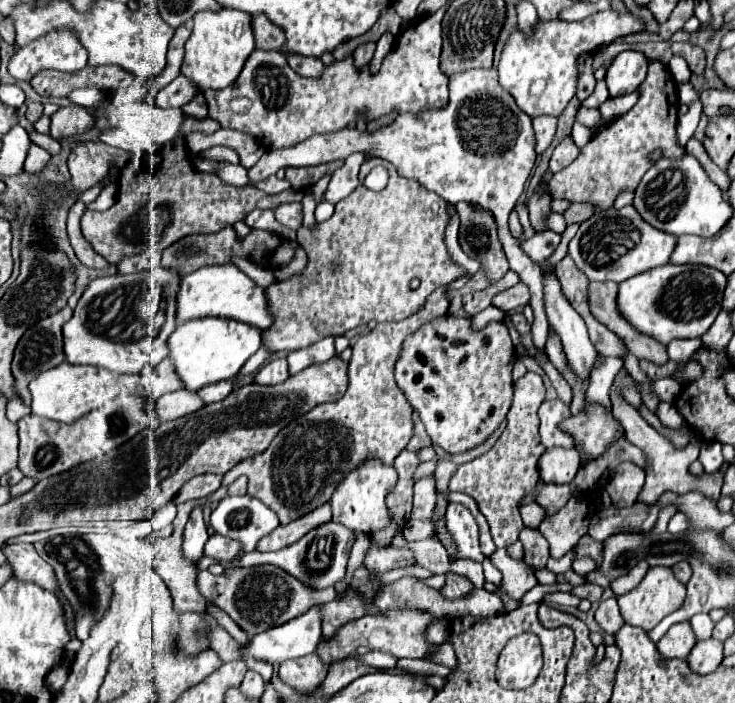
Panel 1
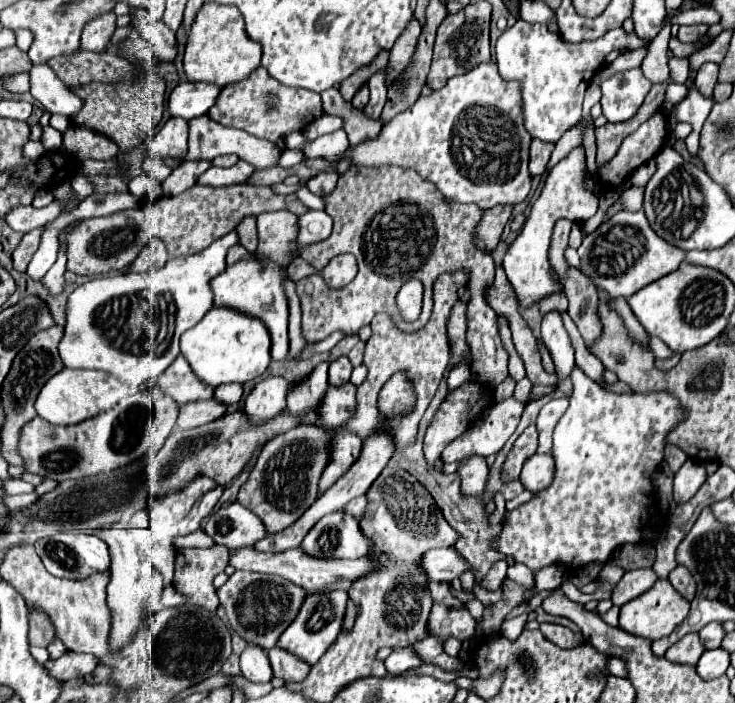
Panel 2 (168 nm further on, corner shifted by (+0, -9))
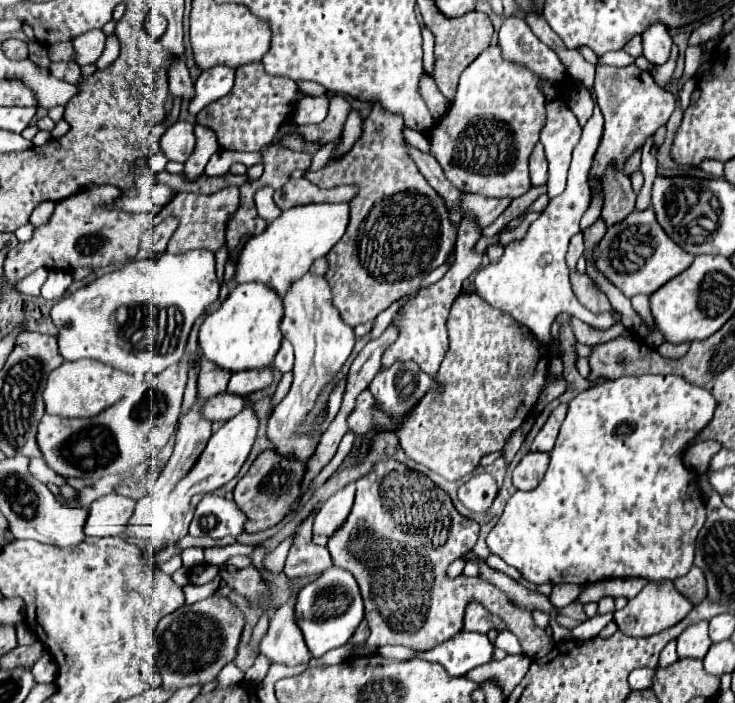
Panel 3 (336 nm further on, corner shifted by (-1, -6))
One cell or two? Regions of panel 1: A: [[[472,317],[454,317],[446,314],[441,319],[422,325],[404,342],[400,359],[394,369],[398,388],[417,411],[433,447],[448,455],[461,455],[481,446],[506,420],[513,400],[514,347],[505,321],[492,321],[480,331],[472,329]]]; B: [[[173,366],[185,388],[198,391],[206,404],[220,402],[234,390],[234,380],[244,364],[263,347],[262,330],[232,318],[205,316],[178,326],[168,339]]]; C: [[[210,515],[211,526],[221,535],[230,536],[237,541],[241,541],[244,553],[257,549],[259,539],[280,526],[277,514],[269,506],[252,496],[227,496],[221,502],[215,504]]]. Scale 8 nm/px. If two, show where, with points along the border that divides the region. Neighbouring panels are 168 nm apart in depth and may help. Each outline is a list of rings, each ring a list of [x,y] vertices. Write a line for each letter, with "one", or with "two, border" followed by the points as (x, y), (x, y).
A: one
B: two, border (234, 379), (222, 379), (208, 383), (197, 390)
C: one

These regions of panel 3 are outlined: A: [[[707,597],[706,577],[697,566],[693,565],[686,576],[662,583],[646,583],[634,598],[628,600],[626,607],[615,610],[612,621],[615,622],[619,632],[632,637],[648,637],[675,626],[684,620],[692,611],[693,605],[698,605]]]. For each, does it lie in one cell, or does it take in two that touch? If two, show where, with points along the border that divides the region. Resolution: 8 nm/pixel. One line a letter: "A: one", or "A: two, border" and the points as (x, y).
A: two, border (673, 583), (682, 594), (693, 604)

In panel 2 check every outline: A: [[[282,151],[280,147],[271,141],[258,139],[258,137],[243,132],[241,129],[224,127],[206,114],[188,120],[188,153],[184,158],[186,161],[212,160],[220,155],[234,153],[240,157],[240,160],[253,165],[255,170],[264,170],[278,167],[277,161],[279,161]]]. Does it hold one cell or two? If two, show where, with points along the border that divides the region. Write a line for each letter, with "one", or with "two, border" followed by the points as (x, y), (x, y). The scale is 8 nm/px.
A: one

